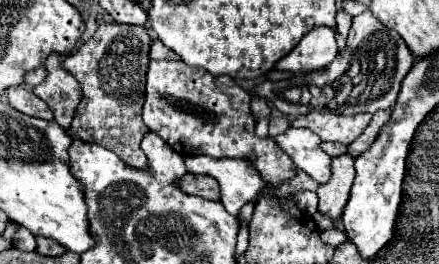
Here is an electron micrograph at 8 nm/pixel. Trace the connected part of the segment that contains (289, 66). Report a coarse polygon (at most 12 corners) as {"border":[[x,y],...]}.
{"border":[[316,26],[276,68],[312,72],[336,58],[336,28]]}

